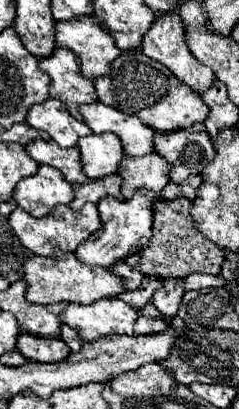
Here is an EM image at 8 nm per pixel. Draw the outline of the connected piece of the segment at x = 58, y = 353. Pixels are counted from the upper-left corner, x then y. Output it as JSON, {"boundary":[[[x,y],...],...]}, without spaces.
{"boundary":[[[20,333],[16,349],[28,359],[36,363],[56,363],[64,361],[70,355],[70,347],[62,339],[46,339],[30,333]]]}

